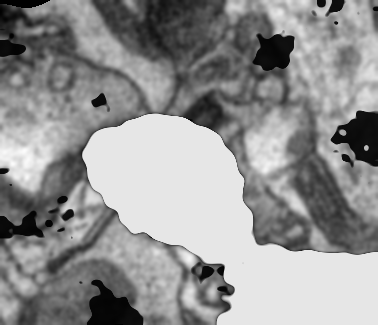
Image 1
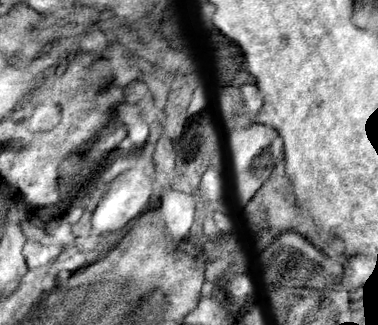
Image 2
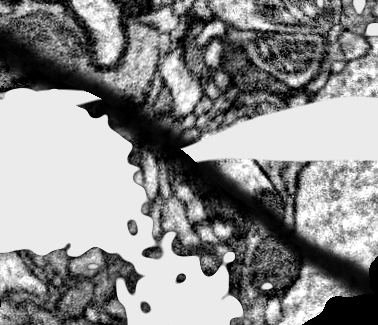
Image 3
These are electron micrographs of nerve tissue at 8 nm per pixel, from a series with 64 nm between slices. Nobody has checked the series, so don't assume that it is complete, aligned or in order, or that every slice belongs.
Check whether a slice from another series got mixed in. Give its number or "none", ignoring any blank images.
none

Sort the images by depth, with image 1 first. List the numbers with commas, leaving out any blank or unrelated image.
1, 2, 3

